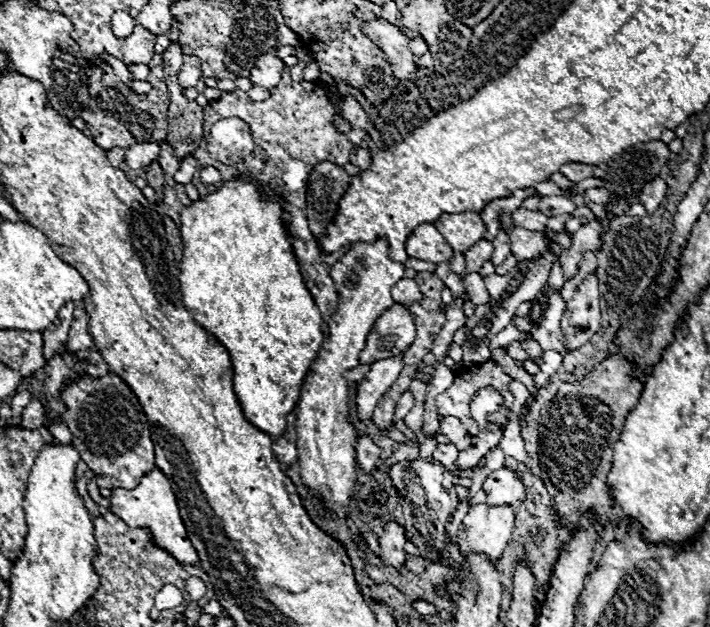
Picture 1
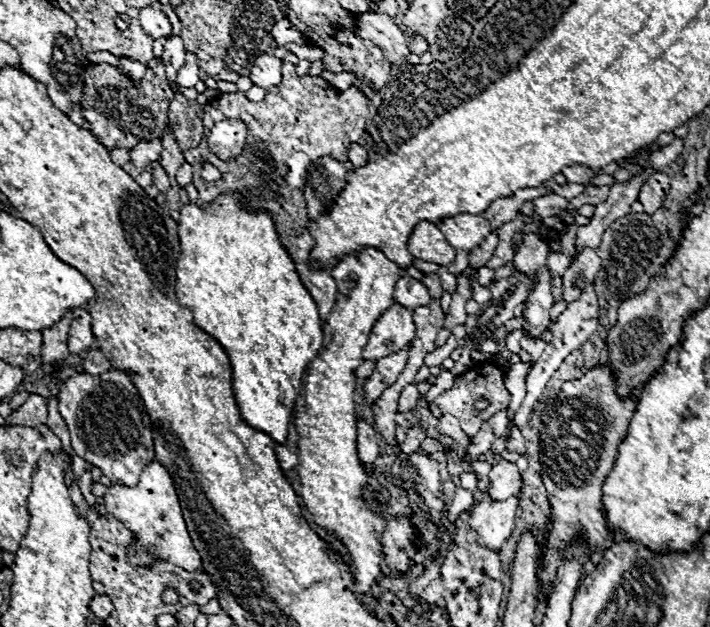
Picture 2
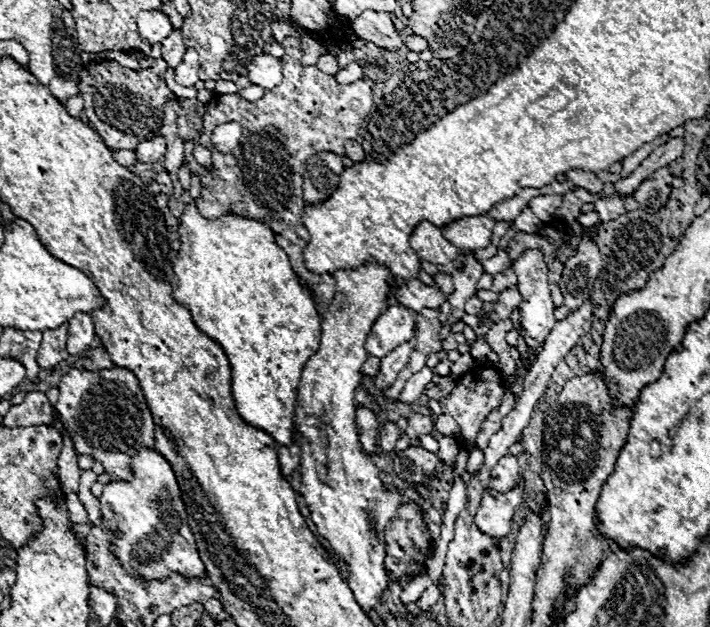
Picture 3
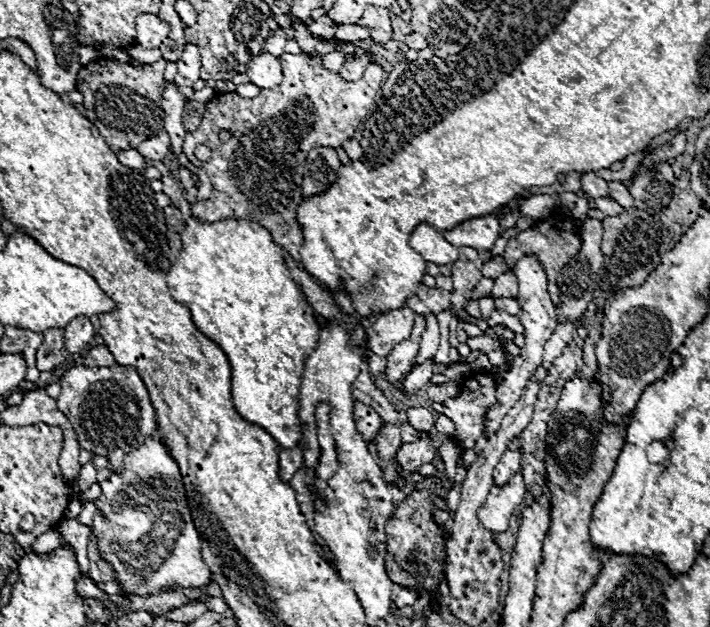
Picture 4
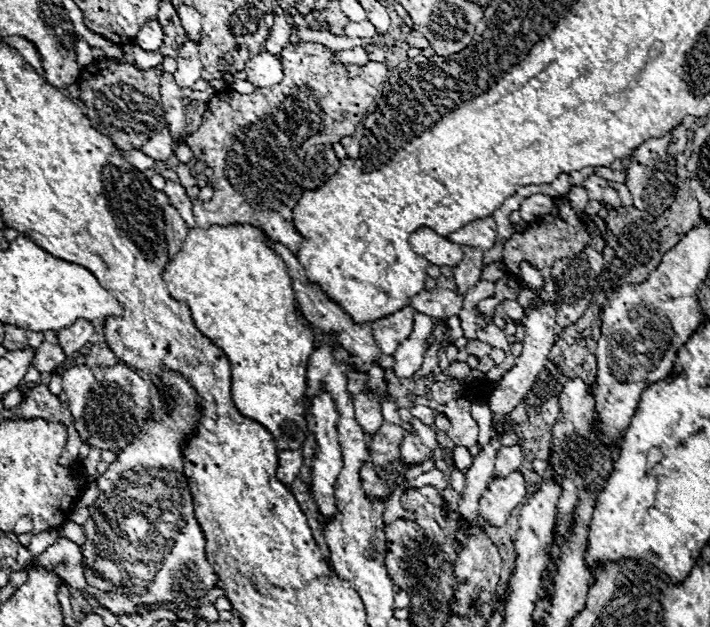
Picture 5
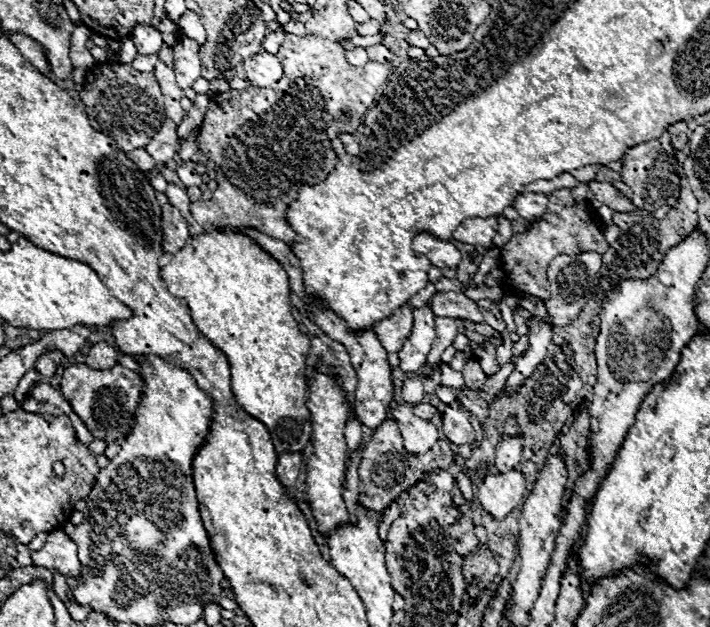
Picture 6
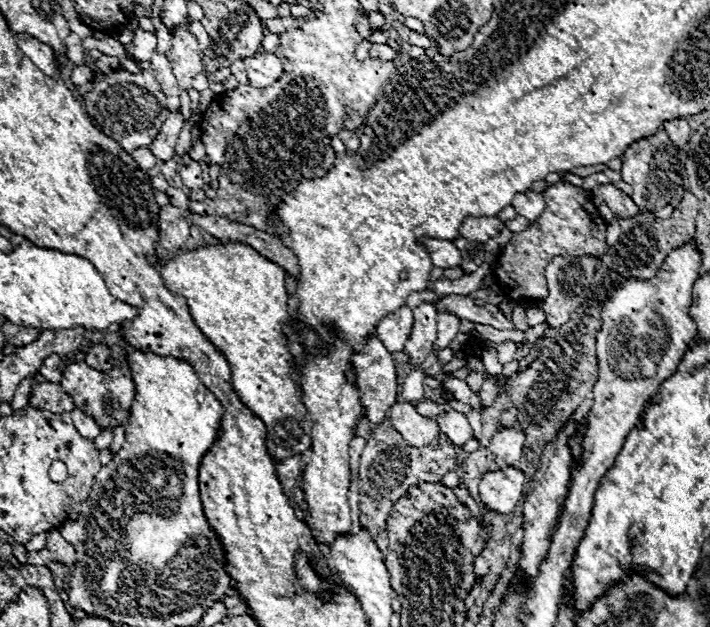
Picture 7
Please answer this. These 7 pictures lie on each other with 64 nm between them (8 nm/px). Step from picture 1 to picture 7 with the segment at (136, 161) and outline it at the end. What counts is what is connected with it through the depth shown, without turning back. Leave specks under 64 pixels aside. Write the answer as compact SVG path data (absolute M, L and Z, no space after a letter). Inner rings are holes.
M180 110L176 112L170 112L166 122L162 124L162 130L160 134L156 136L156 140L150 144L150 150L156 158L160 160L170 160L174 156L174 148L176 148L176 140L178 140L178 134L184 126L184 116Z

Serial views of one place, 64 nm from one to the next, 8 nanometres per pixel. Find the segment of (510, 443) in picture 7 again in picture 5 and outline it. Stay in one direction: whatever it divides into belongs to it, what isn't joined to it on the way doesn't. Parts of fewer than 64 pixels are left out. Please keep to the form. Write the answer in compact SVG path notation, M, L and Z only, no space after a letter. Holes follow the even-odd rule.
M518 444L514 446L502 446L498 450L498 456L496 456L496 476L506 476L514 470L518 470L518 466L522 464L522 448Z

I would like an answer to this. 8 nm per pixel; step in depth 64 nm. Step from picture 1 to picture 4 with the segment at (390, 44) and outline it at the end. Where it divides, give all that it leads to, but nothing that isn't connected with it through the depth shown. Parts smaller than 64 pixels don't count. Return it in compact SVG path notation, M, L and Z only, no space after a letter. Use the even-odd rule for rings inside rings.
M368 4L366 10L364 10L364 16L358 24L364 24L364 26L370 28L372 40L388 42L392 38L392 24L390 24L390 16L388 16L386 8Z

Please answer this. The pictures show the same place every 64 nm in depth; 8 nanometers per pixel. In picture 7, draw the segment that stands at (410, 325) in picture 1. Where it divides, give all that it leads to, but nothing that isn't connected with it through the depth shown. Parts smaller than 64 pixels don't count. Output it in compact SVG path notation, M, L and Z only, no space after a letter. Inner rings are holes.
M402 306L380 320L376 328L376 338L380 338L390 352L404 350L404 344L412 332L412 322L414 322L412 310L408 306Z

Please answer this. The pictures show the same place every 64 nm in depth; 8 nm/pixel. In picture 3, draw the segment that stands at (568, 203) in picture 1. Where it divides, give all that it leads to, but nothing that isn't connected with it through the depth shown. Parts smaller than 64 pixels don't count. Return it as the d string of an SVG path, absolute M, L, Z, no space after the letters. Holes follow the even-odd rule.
M550 194L550 196L536 196L536 198L532 198L528 202L528 208L542 222L550 222L560 206L562 206L562 196L554 196L554 194Z

